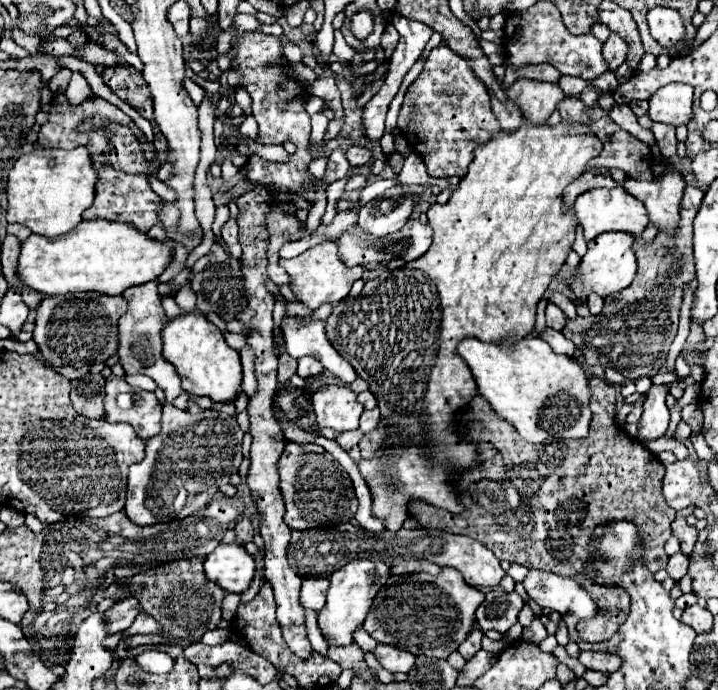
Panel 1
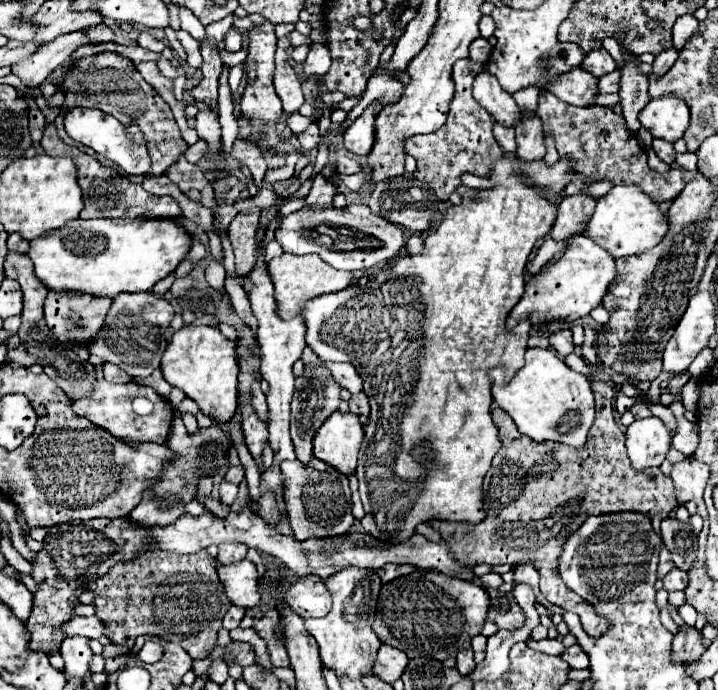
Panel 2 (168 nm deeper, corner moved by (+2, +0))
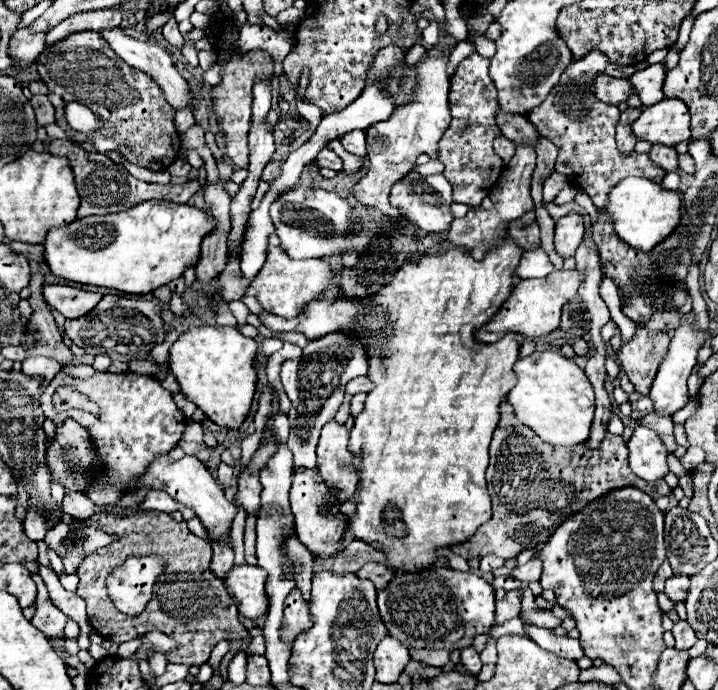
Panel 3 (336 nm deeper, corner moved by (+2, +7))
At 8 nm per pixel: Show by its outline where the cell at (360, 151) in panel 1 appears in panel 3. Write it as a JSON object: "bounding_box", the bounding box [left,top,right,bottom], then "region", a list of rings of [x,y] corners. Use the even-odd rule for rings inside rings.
{"bounding_box":[316,148,342,172],"region":[[[322,148],[322,150],[320,150],[316,162],[318,162],[318,166],[322,166],[322,168],[332,168],[332,170],[338,170],[338,172],[342,170],[342,160],[340,160],[332,150],[328,150],[328,148]]]}

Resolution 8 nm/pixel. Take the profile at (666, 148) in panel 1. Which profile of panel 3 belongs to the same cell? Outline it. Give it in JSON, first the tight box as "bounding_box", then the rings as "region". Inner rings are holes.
{"bounding_box":[650,144,678,172],"region":[[[654,144],[650,148],[650,158],[666,172],[672,172],[678,168],[678,154],[674,148],[668,148],[666,144]]]}

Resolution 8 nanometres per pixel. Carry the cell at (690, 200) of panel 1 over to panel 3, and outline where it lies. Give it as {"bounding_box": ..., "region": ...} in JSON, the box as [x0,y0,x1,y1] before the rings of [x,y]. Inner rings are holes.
{"bounding_box":[528,52,666,208],"region":[[[588,52],[588,56],[570,62],[570,66],[560,76],[560,82],[552,88],[548,98],[528,114],[528,120],[536,126],[536,130],[542,136],[550,138],[556,144],[556,148],[558,148],[556,172],[566,174],[570,184],[582,188],[594,200],[594,204],[598,208],[604,208],[608,192],[618,180],[622,180],[626,176],[642,176],[642,178],[648,178],[652,182],[660,184],[666,172],[660,166],[652,164],[652,160],[646,152],[640,154],[634,150],[630,156],[624,156],[618,150],[614,132],[616,132],[616,124],[620,118],[620,110],[618,110],[618,106],[600,102],[590,92],[590,84],[594,80],[592,76],[596,76],[600,72],[626,78],[626,76],[634,74],[636,68],[612,64],[608,60],[608,56],[604,56],[604,52]]]}

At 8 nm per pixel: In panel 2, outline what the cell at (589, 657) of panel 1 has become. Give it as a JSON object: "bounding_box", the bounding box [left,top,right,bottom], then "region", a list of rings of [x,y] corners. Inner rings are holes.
{"bounding_box":[560,645,588,669],"region":[[[572,645],[560,653],[560,659],[564,659],[572,669],[586,669],[588,667],[588,655],[580,649],[580,645]]]}

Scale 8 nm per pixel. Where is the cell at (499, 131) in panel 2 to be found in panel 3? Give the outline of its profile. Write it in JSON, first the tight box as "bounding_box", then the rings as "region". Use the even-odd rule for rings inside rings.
{"bounding_box":[494,134,516,162],"region":[[[504,134],[496,136],[496,140],[494,140],[494,150],[496,150],[496,154],[498,154],[504,162],[510,162],[510,158],[514,156],[514,148],[516,148],[516,144],[514,144],[512,140],[508,140]]]}

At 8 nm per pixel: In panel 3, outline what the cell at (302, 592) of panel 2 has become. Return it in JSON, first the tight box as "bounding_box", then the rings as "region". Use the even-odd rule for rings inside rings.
{"bounding_box":[282,588,312,642],"region":[[[294,588],[288,594],[288,600],[284,602],[284,628],[282,628],[282,640],[286,642],[294,642],[294,638],[308,630],[312,626],[310,620],[310,608],[308,602],[304,602],[304,598],[300,596],[300,590]]]}

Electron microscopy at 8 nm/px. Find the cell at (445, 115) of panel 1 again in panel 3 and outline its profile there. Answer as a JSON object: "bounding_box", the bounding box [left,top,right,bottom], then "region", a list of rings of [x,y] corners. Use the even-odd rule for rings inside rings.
{"bounding_box":[438,52,504,206],"region":[[[474,52],[472,56],[464,58],[452,76],[450,84],[450,110],[452,122],[444,136],[438,142],[438,160],[444,164],[444,176],[452,184],[454,202],[462,202],[468,206],[478,206],[484,196],[488,196],[490,188],[496,184],[504,162],[496,156],[492,148],[492,140],[500,134],[496,124],[496,110],[498,98],[496,88],[488,76],[490,60]]]}

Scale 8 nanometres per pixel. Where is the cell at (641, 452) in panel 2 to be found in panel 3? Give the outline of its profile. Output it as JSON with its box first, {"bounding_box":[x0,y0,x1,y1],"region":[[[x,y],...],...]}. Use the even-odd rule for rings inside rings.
{"bounding_box":[628,424,668,482],"region":[[[638,424],[632,438],[628,440],[628,450],[630,450],[630,468],[636,476],[652,482],[652,480],[660,480],[666,476],[668,472],[668,464],[666,464],[666,446],[660,440],[660,436]]]}

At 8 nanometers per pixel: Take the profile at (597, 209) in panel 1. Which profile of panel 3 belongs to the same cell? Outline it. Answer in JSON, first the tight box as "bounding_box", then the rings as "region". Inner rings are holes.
{"bounding_box":[606,178,680,250],"region":[[[624,178],[616,184],[608,196],[606,214],[612,220],[614,232],[620,240],[636,250],[652,250],[660,240],[664,240],[680,222],[680,196],[676,192],[664,190],[660,184],[648,178]]]}

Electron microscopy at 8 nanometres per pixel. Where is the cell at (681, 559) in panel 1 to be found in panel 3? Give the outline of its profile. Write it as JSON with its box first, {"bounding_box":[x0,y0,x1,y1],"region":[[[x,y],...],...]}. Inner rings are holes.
{"bounding_box":[666,574,690,602],"region":[[[674,574],[672,578],[666,580],[666,596],[672,600],[672,602],[678,602],[678,600],[684,600],[686,598],[686,592],[688,592],[688,586],[690,586],[690,578],[688,576],[680,576],[680,574]]]}

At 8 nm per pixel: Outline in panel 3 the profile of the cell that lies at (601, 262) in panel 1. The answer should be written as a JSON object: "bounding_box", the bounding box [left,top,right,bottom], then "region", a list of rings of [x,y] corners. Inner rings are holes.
{"bounding_box":[476,268,586,342],"region":[[[570,268],[570,270],[554,270],[546,278],[520,280],[514,286],[510,298],[496,312],[496,316],[476,332],[478,340],[496,342],[508,332],[518,332],[528,338],[540,338],[540,336],[550,334],[552,330],[556,330],[560,326],[562,308],[564,308],[564,304],[568,304],[568,300],[576,298],[578,288],[584,282],[584,278],[586,278],[586,272],[582,272],[578,268]]]}

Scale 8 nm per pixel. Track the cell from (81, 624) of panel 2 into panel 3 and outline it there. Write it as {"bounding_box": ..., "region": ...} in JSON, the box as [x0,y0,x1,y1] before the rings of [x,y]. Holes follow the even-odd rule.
{"bounding_box":[31,574,70,644],"region":[[[31,574],[37,586],[36,614],[32,618],[32,624],[44,632],[52,642],[60,644],[64,640],[64,626],[70,620],[64,612],[60,612],[52,602],[48,602],[49,593],[39,574]]]}

